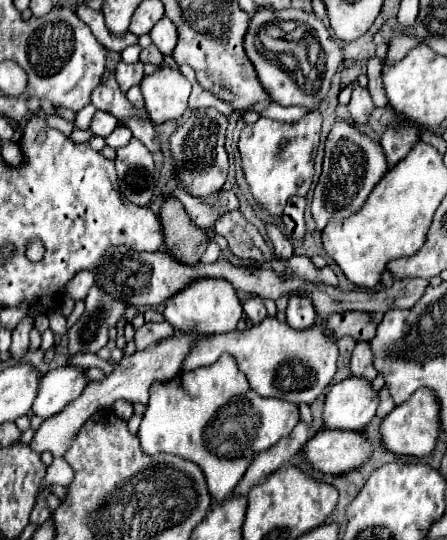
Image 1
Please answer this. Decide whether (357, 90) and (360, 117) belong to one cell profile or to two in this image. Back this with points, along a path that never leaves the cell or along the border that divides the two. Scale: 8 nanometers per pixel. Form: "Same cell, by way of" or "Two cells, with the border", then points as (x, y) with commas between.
Same cell, by way of (358, 104)

